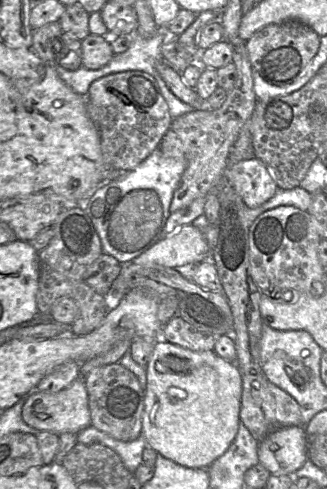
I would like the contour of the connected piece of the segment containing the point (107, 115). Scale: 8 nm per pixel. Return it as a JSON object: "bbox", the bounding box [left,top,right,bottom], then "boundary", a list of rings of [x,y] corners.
{"bbox":[86,70,173,170],"boundary":[[[139,70],[113,73],[93,81],[86,100],[91,103],[91,118],[100,134],[108,170],[135,169],[159,146],[173,119],[155,78]]]}

